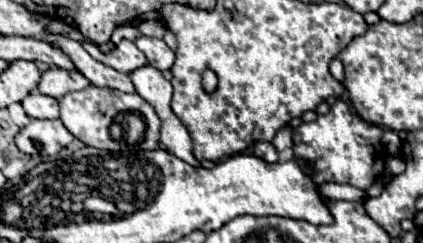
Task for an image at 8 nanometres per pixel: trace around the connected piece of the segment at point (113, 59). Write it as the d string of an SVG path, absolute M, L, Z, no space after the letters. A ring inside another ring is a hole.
M121 40L115 48L115 52L111 52L111 56L103 56L91 42L81 42L81 46L95 56L99 62L123 72L123 74L131 74L141 66L147 66L147 58L143 56L143 52L139 52L139 48L135 48L133 42L129 40Z

